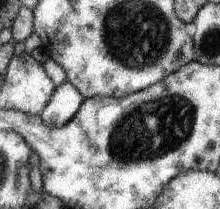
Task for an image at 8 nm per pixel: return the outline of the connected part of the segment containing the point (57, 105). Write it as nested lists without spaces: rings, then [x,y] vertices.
[[[67,80],[56,87],[49,103],[39,115],[48,127],[60,127],[74,118],[84,101],[83,93]]]

